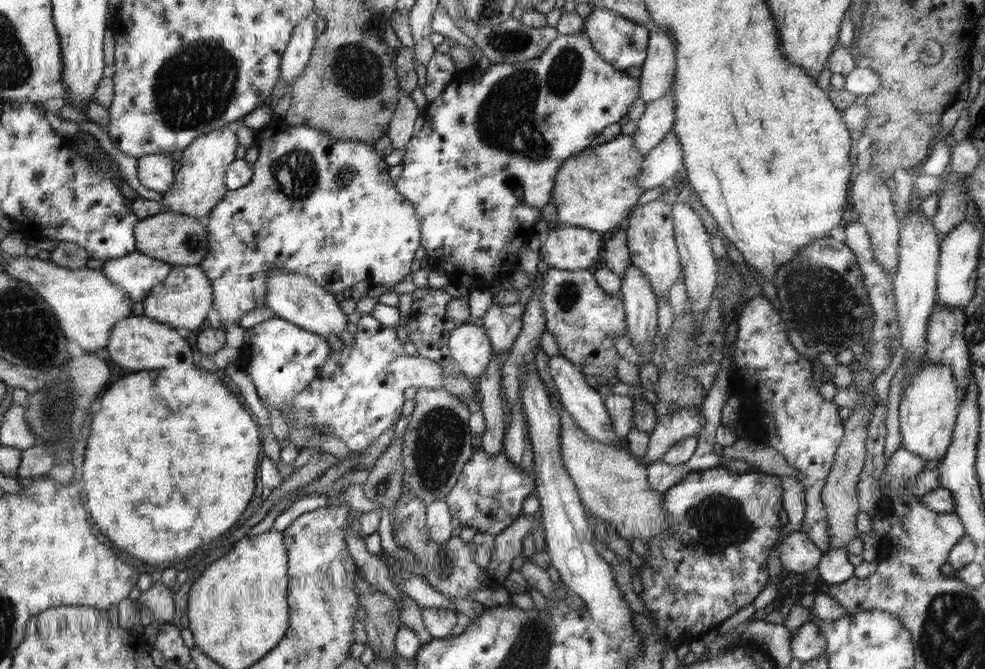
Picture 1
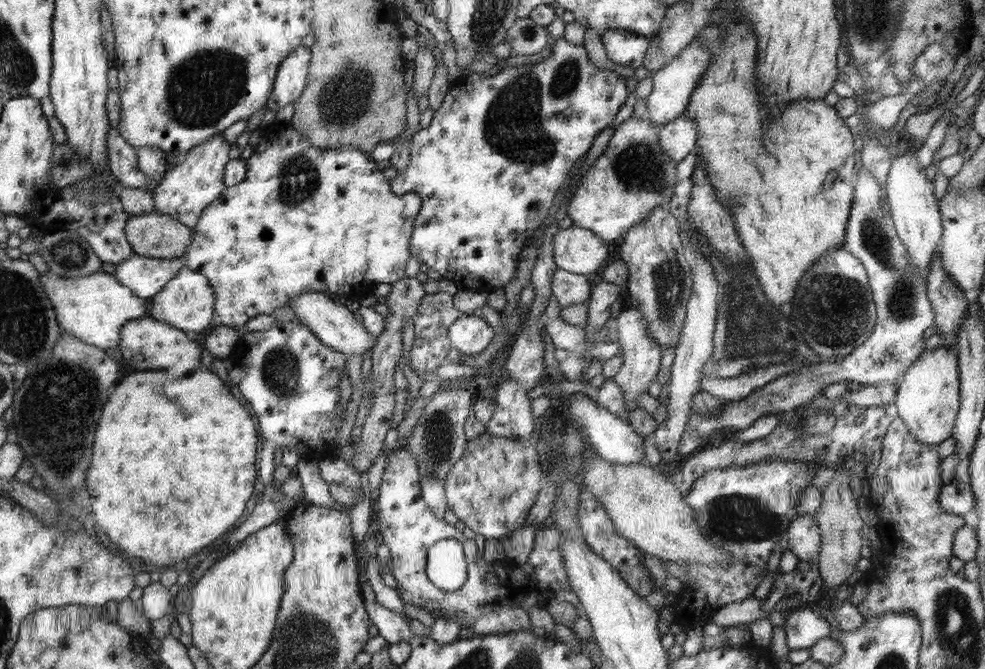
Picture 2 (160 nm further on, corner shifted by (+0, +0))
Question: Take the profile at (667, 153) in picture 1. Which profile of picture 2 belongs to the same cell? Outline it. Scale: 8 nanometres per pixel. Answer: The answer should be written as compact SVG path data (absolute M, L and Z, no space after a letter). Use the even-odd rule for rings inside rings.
M685 111L682 116L660 128L659 135L662 150L677 164L683 156L695 150L698 131L694 120L690 120Z

